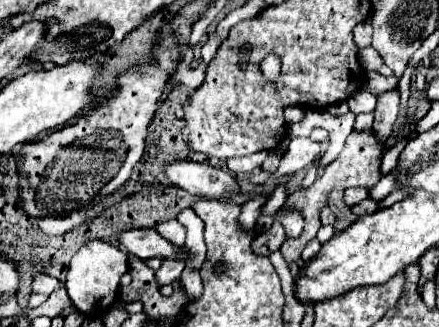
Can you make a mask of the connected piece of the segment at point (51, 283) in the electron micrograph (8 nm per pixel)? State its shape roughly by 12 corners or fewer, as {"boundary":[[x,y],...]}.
{"boundary":[[38,275],[34,291],[52,293],[58,289],[58,279]]}

